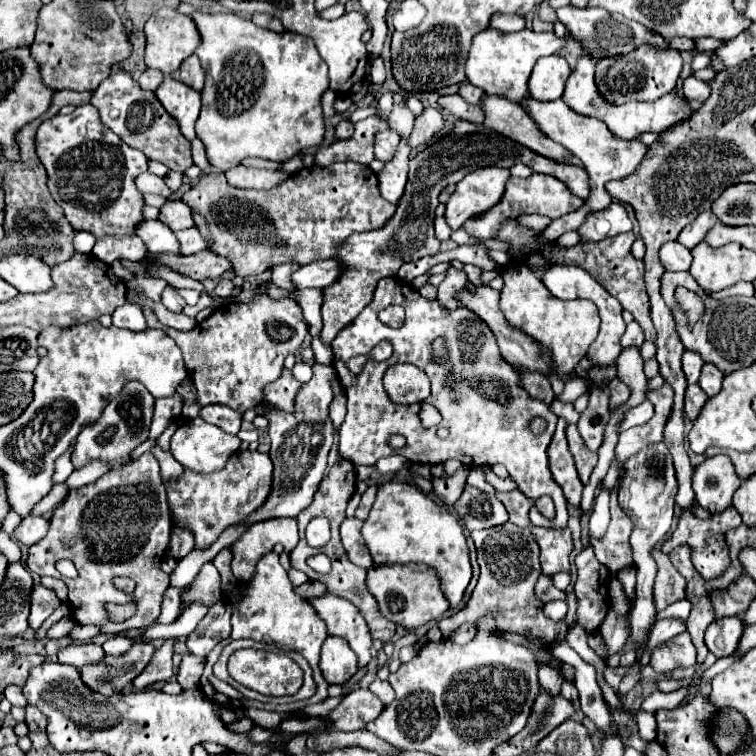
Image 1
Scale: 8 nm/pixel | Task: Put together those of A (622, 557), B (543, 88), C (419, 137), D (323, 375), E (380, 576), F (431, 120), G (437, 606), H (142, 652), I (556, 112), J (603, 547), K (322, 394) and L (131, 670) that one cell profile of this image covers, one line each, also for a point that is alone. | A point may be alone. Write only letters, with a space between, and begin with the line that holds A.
A J
B
C F
D K
E G
H L
I

